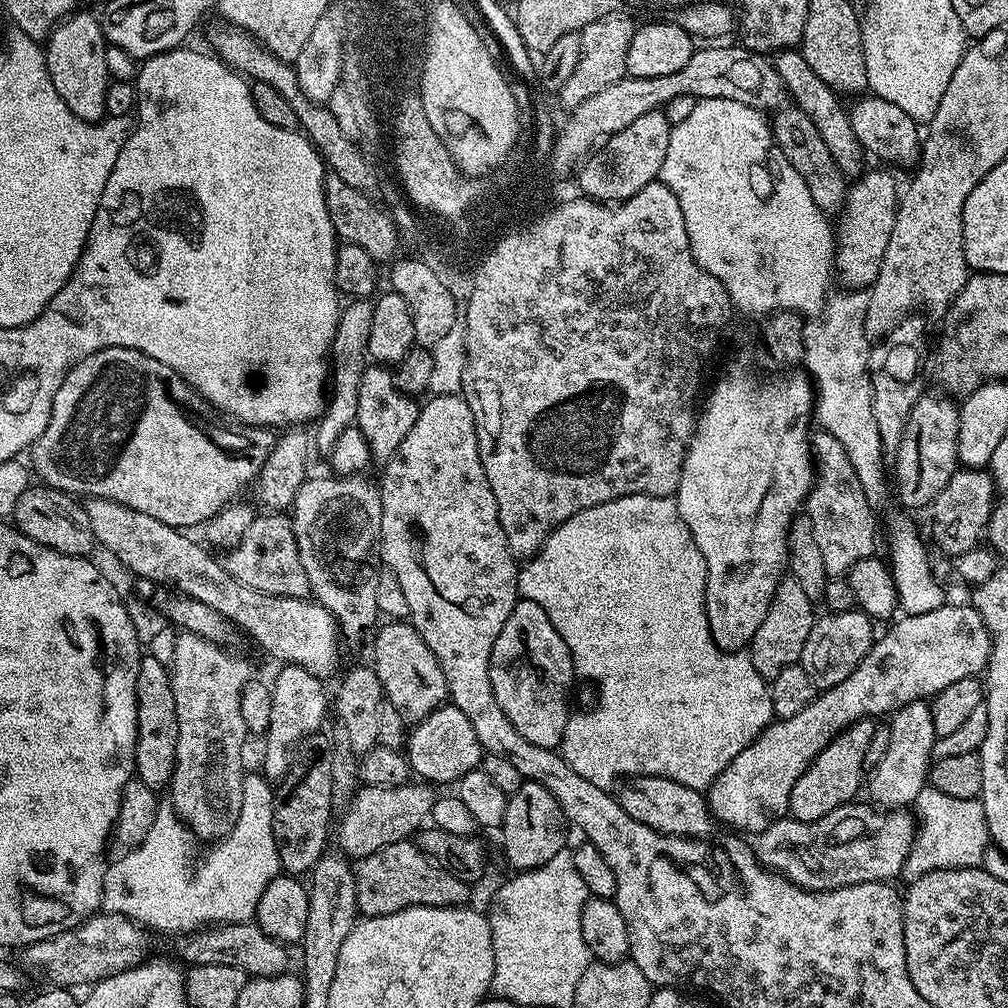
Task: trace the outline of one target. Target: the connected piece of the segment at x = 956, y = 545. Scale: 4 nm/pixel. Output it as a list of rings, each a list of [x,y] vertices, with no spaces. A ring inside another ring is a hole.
[[[961,467],[942,486],[942,494],[934,498],[930,505],[932,512],[932,536],[936,544],[949,558],[966,554],[966,550],[977,547],[985,535],[988,520],[994,507],[992,495],[997,495],[998,489],[992,483],[991,475],[979,468]]]

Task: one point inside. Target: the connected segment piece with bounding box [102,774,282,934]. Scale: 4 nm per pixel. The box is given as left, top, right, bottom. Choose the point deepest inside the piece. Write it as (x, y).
(155, 884)

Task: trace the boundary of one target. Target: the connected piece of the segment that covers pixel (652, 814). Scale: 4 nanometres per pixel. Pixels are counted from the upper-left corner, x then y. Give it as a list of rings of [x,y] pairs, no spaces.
[[[630,776],[619,785],[618,799],[622,810],[638,822],[650,826],[668,836],[704,838],[714,825],[714,817],[708,810],[705,793],[698,788],[682,786],[670,778],[661,776]]]

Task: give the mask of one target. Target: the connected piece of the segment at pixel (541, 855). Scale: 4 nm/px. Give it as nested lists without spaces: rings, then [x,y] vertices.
[[[525,780],[524,785],[513,796],[508,797],[506,818],[502,825],[504,856],[516,870],[542,866],[550,862],[554,854],[565,851],[568,828],[570,829],[570,821],[564,815],[562,806],[558,806],[554,794],[550,794],[550,790],[546,790],[546,786],[538,782]]]

